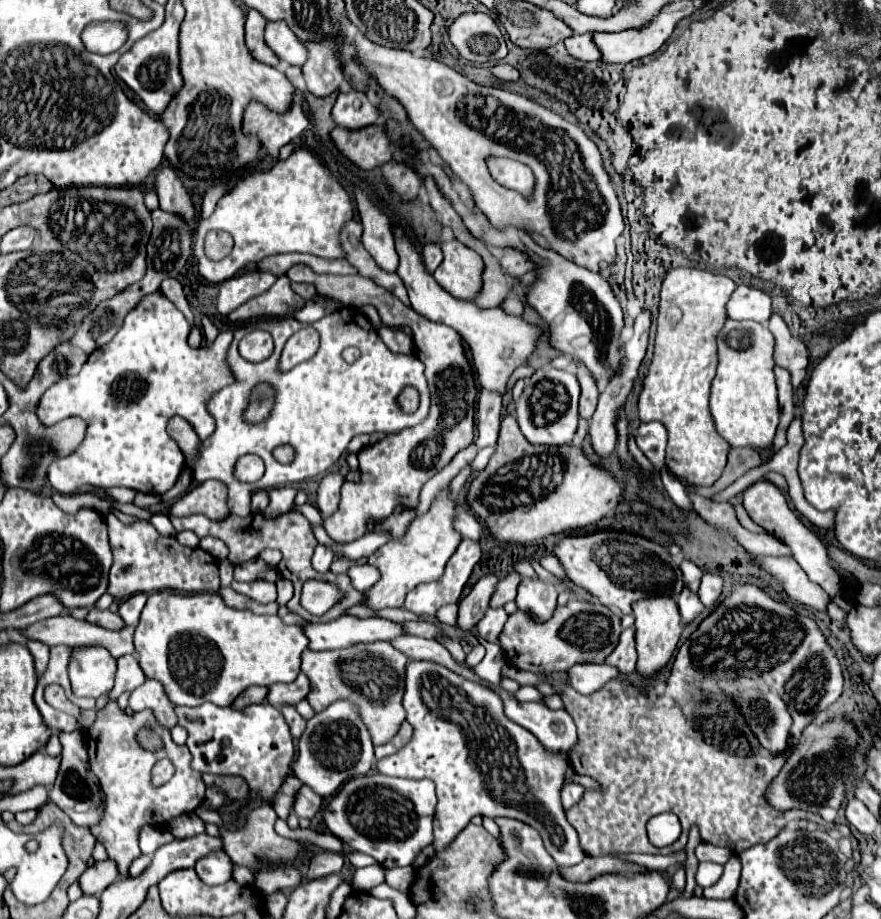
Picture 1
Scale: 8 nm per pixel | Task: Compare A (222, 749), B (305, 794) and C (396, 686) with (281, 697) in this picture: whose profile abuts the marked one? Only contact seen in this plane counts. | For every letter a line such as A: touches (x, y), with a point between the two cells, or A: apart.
A: touches (272, 703)
B: apart
C: touches (308, 680)

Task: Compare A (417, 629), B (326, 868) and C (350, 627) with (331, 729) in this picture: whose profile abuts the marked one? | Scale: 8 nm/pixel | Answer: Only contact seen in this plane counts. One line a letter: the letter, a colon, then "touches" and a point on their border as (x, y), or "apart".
A: apart
B: apart
C: apart

